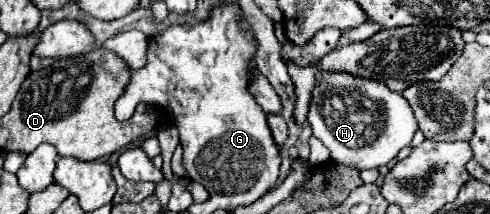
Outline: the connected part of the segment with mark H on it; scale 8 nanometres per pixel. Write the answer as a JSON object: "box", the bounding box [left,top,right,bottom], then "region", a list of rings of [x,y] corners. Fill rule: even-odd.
{"box":[307,73,417,169],"region":[[[323,73],[319,83],[313,91],[313,101],[307,115],[309,125],[313,127],[313,135],[321,139],[321,143],[331,151],[331,159],[335,163],[355,167],[355,169],[373,169],[387,165],[397,157],[397,153],[407,147],[417,131],[417,121],[413,115],[413,109],[409,103],[401,97],[401,93],[391,91],[387,85],[379,81],[369,81],[361,77],[353,77],[347,73]],[[333,89],[349,89],[359,91],[361,95],[369,95],[371,101],[377,105],[377,111],[383,119],[381,125],[375,125],[377,129],[367,129],[365,115],[363,113],[347,113],[347,111],[333,111]]]}

